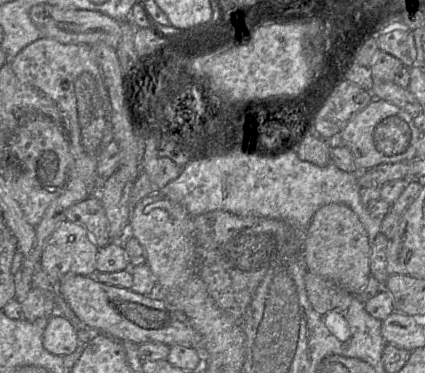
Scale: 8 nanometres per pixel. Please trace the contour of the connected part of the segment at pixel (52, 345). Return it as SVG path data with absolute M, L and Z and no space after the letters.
M59 313L49 317L42 339L49 352L60 356L73 353L79 345L76 326Z

